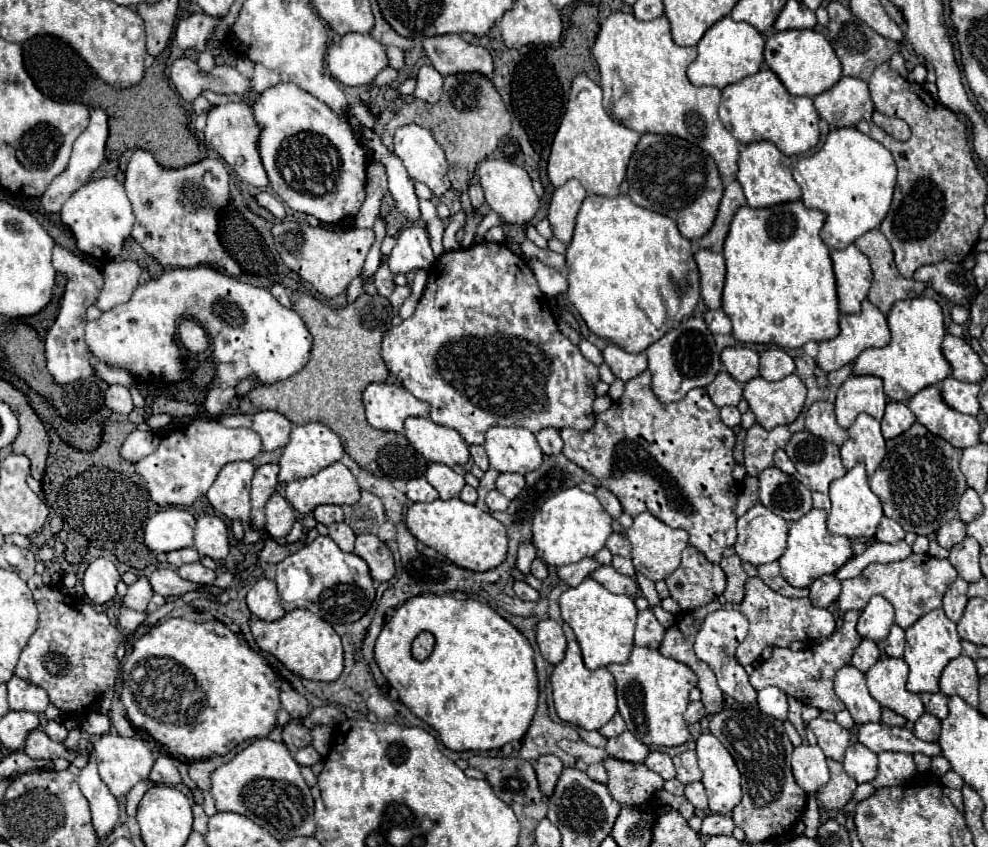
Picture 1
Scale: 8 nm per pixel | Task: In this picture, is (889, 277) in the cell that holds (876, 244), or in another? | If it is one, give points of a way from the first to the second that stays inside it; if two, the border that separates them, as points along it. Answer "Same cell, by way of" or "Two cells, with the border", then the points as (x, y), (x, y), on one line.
Same cell, by way of (881, 261)

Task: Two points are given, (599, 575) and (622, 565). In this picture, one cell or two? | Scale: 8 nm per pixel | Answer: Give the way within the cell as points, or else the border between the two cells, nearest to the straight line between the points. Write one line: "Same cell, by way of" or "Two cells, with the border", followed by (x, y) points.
Two cells, with the border (610, 565), (613, 566), (613, 568), (617, 570), (619, 574), (624, 574), (625, 576), (630, 576), (631, 578), (634, 578)

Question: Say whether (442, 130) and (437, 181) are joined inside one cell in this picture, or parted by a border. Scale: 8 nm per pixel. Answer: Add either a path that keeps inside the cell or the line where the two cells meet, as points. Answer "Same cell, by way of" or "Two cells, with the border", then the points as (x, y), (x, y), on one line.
Two cells, with the border (401, 127), (417, 124), (417, 126), (422, 126), (431, 132), (437, 144), (445, 151), (448, 162), (448, 175), (452, 188)

